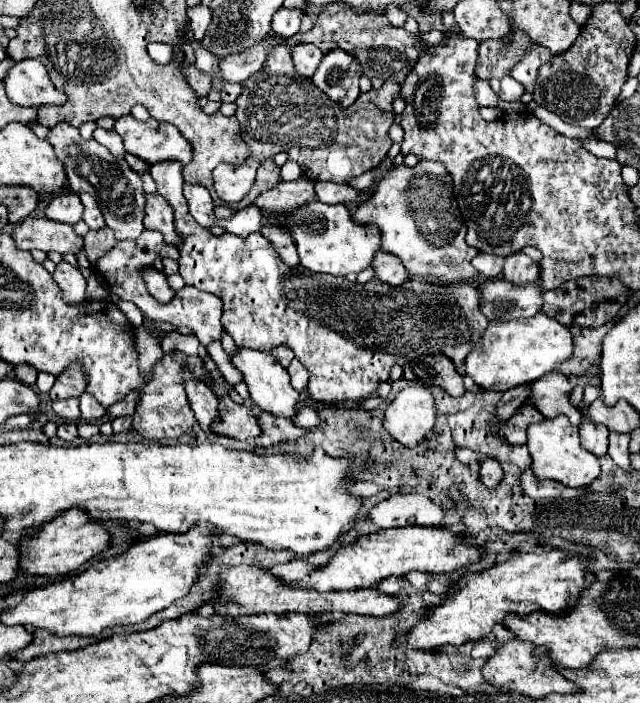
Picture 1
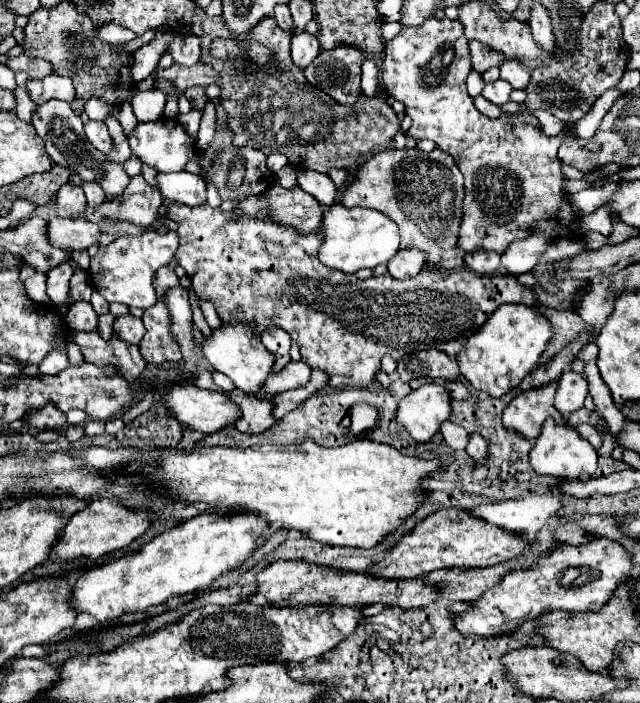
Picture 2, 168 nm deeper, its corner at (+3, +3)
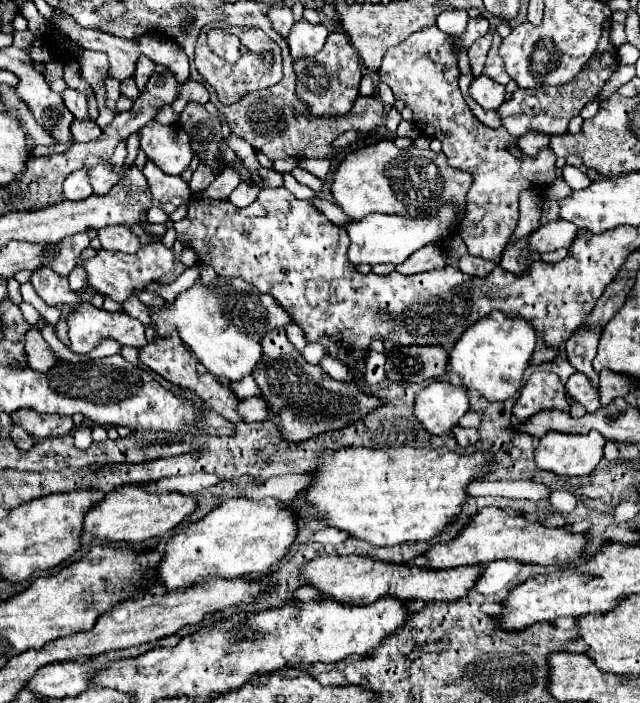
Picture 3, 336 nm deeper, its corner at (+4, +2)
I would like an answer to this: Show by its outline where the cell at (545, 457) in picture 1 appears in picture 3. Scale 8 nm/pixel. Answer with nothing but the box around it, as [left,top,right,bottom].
[536,430,604,476]

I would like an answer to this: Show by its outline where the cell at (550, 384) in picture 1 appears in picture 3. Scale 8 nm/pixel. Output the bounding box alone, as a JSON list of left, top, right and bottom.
[566,372,600,412]

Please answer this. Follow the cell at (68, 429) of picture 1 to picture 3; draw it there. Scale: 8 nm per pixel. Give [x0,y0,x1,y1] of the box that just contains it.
[74,426,92,450]

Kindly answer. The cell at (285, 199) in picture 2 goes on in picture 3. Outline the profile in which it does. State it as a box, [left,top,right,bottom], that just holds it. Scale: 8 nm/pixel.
[312,198,350,226]

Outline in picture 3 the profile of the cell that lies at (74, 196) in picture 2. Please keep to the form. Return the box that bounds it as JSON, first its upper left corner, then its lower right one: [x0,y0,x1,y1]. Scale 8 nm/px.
[64,168,94,200]

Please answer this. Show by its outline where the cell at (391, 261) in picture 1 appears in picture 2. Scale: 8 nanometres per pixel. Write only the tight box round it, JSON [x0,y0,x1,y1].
[387,249,425,279]

